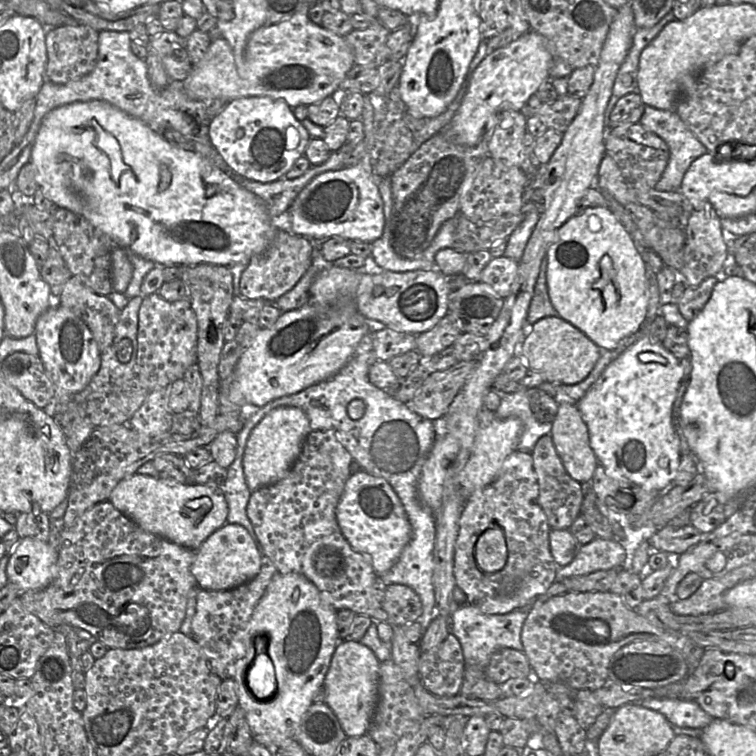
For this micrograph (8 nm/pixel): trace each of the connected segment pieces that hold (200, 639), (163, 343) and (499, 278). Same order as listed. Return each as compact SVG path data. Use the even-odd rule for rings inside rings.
M262 555L259 573L247 583L231 590L199 589L192 619L192 638L204 652L210 669L221 680L234 679L235 662L244 656L244 630L273 577L278 573L273 562Z
M158 293L142 296L138 315L137 359L133 373L148 388L160 388L183 379L185 371L197 363L197 317L189 301L169 302Z
M506 256L491 258L481 273L480 282L501 298L509 296L517 277L519 261Z

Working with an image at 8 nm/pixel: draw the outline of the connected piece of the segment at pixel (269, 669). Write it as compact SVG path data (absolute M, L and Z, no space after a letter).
M264 653L255 657L247 670L248 688L257 698L269 698L276 691L276 678L273 663Z

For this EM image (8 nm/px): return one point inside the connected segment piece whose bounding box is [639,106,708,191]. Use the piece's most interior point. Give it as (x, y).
(684, 146)

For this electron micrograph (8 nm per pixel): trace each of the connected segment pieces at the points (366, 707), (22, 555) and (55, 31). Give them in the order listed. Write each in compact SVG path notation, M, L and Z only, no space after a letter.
M358 641L338 643L327 671L325 703L331 708L347 737L368 734L378 700L380 662L371 649Z
M33 537L20 538L7 563L8 582L16 585L20 592L43 589L50 585L58 575L57 560L58 550L48 542Z
M85 24L46 28L46 80L66 84L92 72L98 60L98 40L99 32Z

